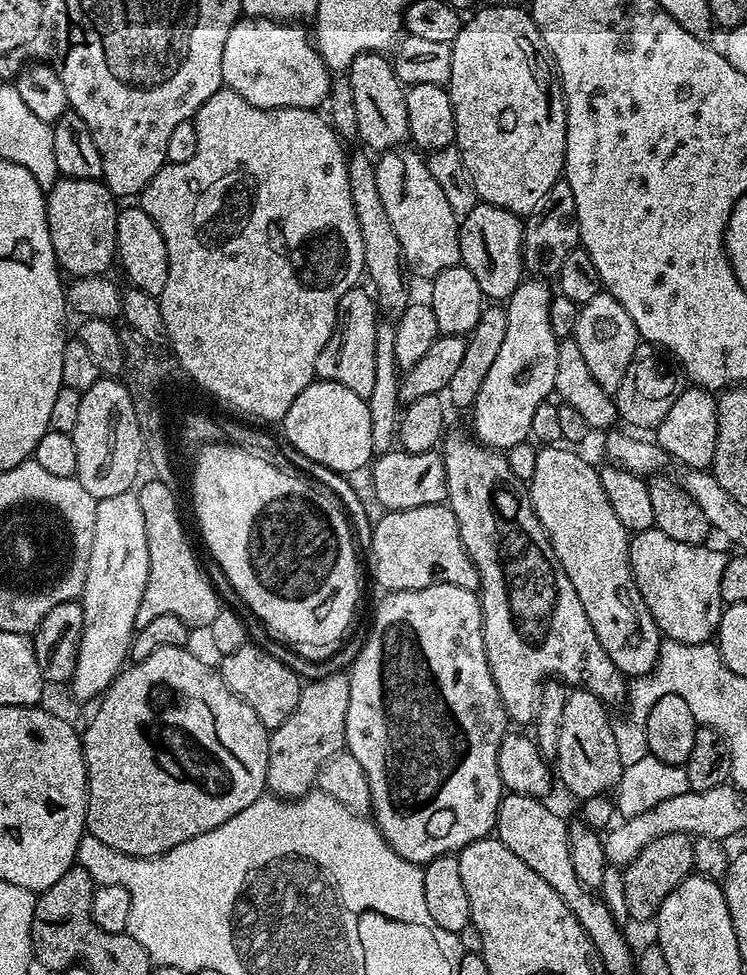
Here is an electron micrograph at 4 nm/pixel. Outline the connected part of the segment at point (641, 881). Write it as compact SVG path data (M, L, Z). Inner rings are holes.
M687 832L662 834L651 840L640 851L638 858L634 858L623 869L622 875L626 886L626 910L629 921L651 921L662 906L666 894L670 894L670 890L677 888L686 877L693 875L694 850L692 842L693 837Z

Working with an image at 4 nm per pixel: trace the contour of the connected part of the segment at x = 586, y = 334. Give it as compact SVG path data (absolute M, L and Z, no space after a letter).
M601 290L597 296L590 298L590 302L580 305L574 339L578 342L578 350L582 350L586 367L598 381L598 386L615 394L618 386L622 386L622 378L626 378L626 366L630 366L630 358L634 358L636 345L642 340L634 326L634 318L626 314L626 306L622 306L622 302L618 302L618 298L609 292Z

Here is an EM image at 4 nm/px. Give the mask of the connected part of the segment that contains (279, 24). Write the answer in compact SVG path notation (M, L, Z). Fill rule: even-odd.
M237 20L222 49L224 84L246 98L250 106L319 109L328 99L334 76L320 57L309 29L300 27L304 26L282 20Z

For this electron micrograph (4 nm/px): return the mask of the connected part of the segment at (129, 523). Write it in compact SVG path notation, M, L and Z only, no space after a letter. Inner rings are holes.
M123 492L97 501L94 542L84 575L84 593L78 601L84 612L84 625L70 681L78 699L95 701L103 696L125 667L149 574L145 519L136 493Z

